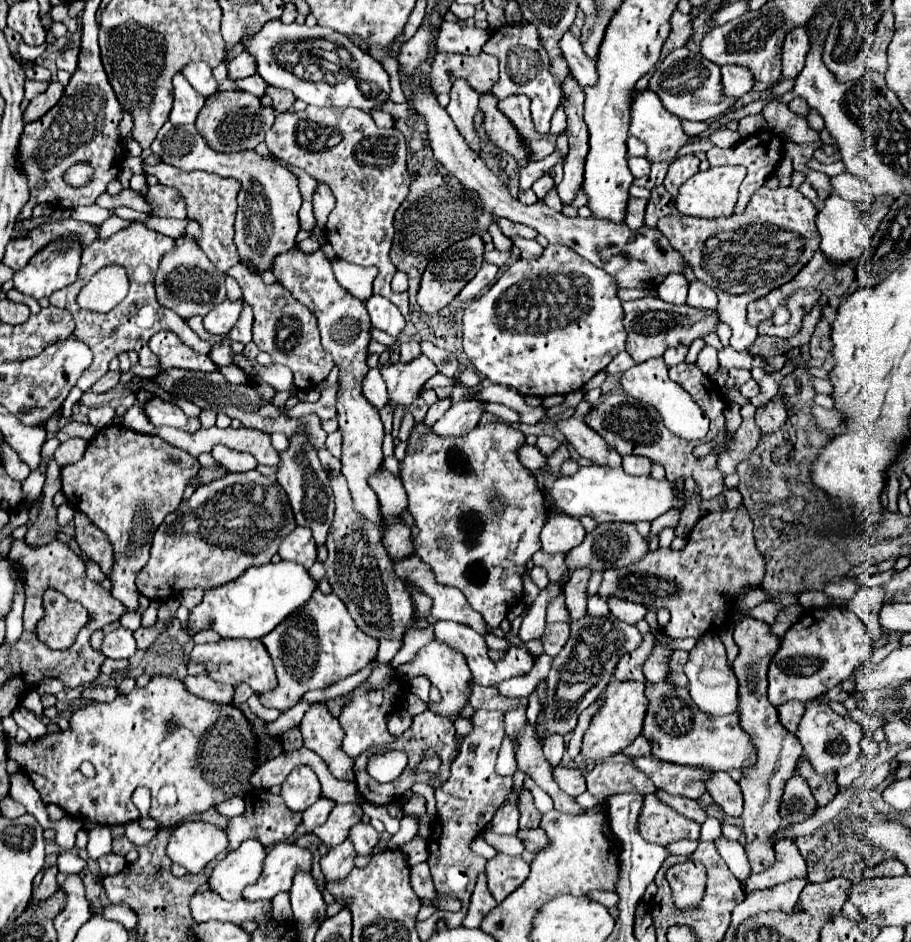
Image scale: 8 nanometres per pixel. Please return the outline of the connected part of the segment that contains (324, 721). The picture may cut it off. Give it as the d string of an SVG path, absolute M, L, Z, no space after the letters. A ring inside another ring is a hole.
M324 702L310 704L302 718L300 730L304 746L320 754L338 780L354 780L354 760L342 752L344 732Z

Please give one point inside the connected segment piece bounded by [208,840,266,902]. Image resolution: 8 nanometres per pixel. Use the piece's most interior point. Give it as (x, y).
(239, 869)

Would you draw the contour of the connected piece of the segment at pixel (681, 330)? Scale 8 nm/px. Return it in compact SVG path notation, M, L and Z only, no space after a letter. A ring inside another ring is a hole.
M640 298L632 302L622 302L624 308L624 328L628 332L626 340L626 352L636 360L636 362L646 362L650 358L660 358L666 348L674 348L678 344L690 346L692 340L704 338L710 332L716 332L718 314L714 312L698 312L696 308L690 308L688 304L676 306L668 304L660 298Z

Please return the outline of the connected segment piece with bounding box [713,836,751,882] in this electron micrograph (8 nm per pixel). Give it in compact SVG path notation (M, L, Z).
M724 836L716 838L713 843L734 876L744 882L751 875L751 868L743 845Z

